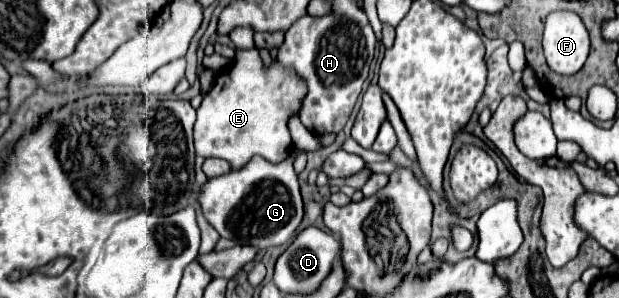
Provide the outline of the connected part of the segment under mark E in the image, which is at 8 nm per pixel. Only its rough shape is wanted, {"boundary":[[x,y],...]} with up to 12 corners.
{"boundary":[[236,49],[196,111],[196,153],[280,163],[308,89]]}

